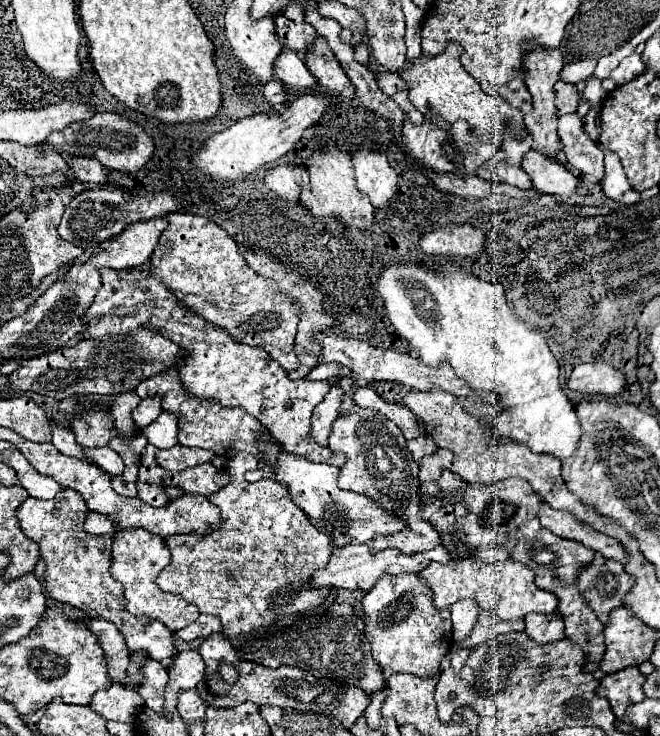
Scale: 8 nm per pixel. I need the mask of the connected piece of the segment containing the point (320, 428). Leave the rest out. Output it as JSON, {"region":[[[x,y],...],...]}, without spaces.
{"region":[[[332,384],[326,398],[314,408],[314,414],[312,414],[312,438],[316,442],[320,442],[320,446],[328,444],[328,434],[332,430],[332,424],[340,416],[342,398],[344,398],[344,390],[340,390],[340,386]]]}

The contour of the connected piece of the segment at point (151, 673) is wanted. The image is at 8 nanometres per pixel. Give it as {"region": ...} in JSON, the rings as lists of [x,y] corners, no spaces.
{"region":[[[148,658],[146,666],[142,666],[142,686],[138,694],[144,698],[144,706],[152,708],[158,714],[164,714],[164,688],[168,684],[168,672],[164,666],[152,658]]]}

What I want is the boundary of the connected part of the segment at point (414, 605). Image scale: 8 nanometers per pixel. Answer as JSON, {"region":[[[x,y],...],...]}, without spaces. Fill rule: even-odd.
{"region":[[[420,574],[380,578],[362,598],[362,606],[372,656],[384,670],[410,672],[416,676],[430,676],[440,670],[440,658],[452,646],[450,610],[436,610],[436,606],[432,606],[432,590],[428,590]]]}

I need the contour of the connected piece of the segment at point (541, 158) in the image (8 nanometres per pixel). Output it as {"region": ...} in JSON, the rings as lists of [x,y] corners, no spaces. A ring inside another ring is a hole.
{"region":[[[528,150],[528,154],[524,154],[524,164],[520,166],[530,176],[534,188],[542,194],[568,196],[576,190],[578,180],[572,172],[568,172],[562,162],[548,160],[548,156],[538,154],[536,150]]]}

